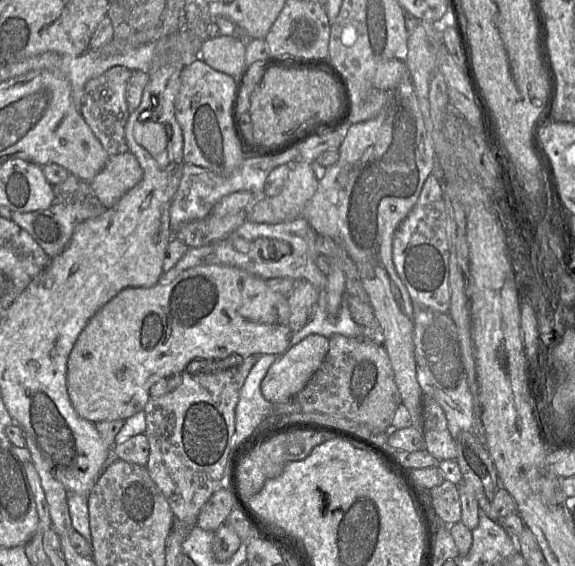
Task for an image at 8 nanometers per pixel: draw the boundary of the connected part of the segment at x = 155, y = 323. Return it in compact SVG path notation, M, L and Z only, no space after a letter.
M199 265L182 272L168 284L155 284L145 288L125 288L103 305L88 321L79 334L67 360L67 391L76 413L92 423L111 420L126 420L144 410L149 398L149 390L162 378L182 373L192 359L222 360L231 355L241 357L264 354L282 355L289 347L292 332L289 326L289 306L287 296L272 291L265 280L244 270L226 265Z

